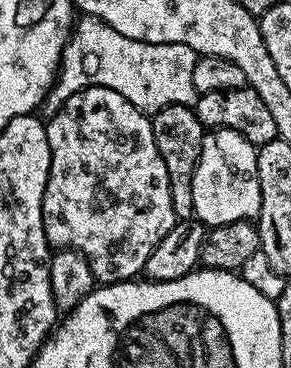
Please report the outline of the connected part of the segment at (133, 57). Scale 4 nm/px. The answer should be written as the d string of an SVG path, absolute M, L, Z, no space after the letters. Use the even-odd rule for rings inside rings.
M81 16L68 36L60 72L44 99L43 112L55 113L70 95L92 85L118 91L122 99L130 99L134 107L149 115L171 105L195 106L198 94L194 87L194 63L197 56L193 49L178 43L142 43L138 39L126 39L126 35L118 35L118 31L102 23L102 19Z

